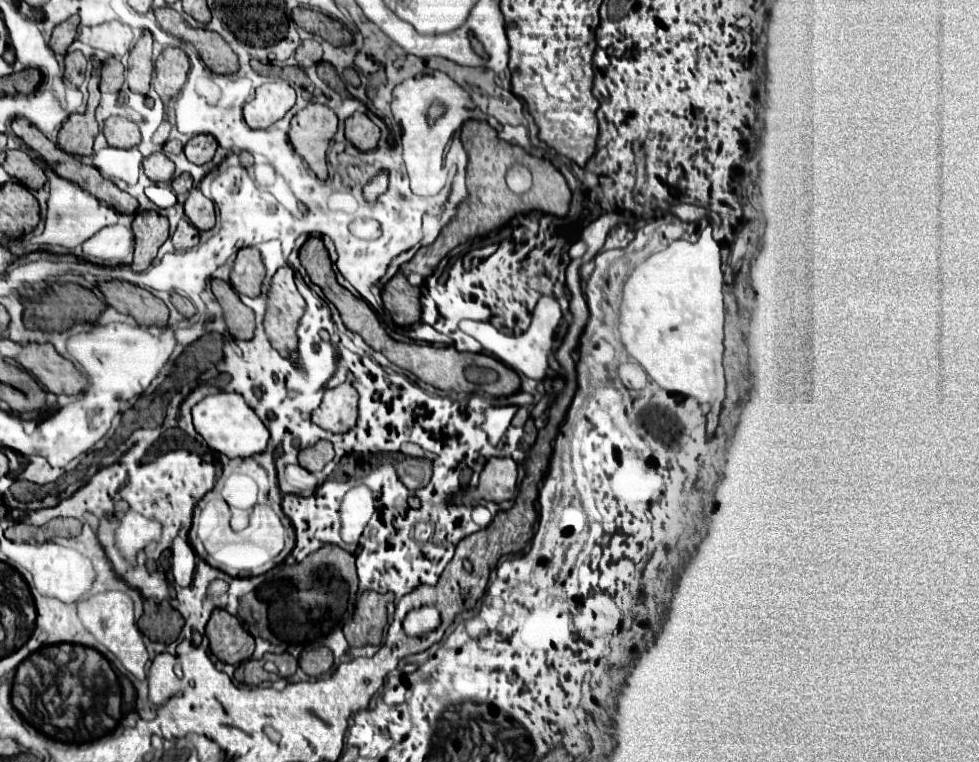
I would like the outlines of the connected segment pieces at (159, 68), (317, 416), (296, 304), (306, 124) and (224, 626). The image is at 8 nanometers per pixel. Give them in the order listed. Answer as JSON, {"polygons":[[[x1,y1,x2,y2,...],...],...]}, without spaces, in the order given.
{"polygons":[[[165,48,155,62,153,88,167,104,173,96,179,94,189,72,189,58,181,48]],[[343,382,337,388,331,388,325,392,321,406,313,412,313,422,329,432,345,434,357,424,357,402,359,394,349,384]],[[285,266,273,278,273,288,267,296,267,316,265,316,265,332,271,340,271,346,285,358,291,358,295,368,301,368,297,356,297,326,305,312,305,300,299,294,293,270]],[[307,104,291,120,291,144,305,158,309,168,321,178,329,178,325,152,337,132,337,114,325,104]],[[215,608,207,622,207,638,211,652,225,664,237,666,255,652,255,640,245,632,241,620,221,608]]]}

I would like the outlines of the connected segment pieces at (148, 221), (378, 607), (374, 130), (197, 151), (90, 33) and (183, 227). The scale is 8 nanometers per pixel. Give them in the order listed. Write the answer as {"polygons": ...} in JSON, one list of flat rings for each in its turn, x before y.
{"polygons":[[[155,210,141,212,133,220,133,234,137,238,137,254,133,258,133,272,145,272,157,256,157,250,169,238,169,220]],[[377,592,359,594,359,602,353,620,343,626,345,638,351,648,361,648,367,644,379,646,383,632,387,628,387,604,381,602]],[[355,112,345,120,345,136,361,152,369,152,379,142,379,128,361,112]],[[195,136,187,142,185,146,185,156,193,162,193,164,207,164,211,162,213,154,217,150,217,140,213,136]],[[119,22,99,24,93,28,83,28,79,32,79,40,89,44,91,48,105,50,111,56,125,56,131,50,131,28]],[[181,220,175,234,173,234,173,246,179,250,189,250,199,244,199,230,191,226,187,220]]]}

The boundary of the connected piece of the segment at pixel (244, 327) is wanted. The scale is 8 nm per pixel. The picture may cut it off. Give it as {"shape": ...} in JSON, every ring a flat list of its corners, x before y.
{"shape":[[211,280,213,294,217,296,219,304,225,310,225,322,237,340,251,340,255,336,255,314,251,308,247,308,241,300,235,288,225,280]]}

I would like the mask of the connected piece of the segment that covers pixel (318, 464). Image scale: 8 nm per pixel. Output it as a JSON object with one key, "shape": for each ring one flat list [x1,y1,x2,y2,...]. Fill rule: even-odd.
{"shape":[[321,440,321,442,317,442,315,446,305,448,305,450,299,452,299,464,301,464,305,470,309,470,309,472,319,472,319,470,325,468,327,462,333,460,333,456,335,456,333,444]]}

